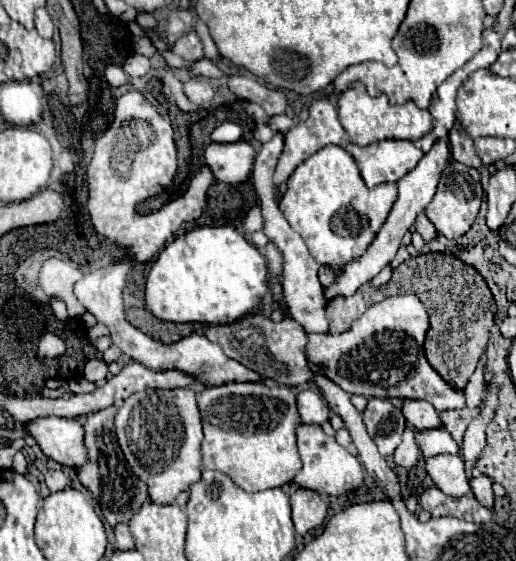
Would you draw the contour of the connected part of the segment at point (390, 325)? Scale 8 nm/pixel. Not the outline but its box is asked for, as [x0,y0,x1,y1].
[307,294,465,412]

